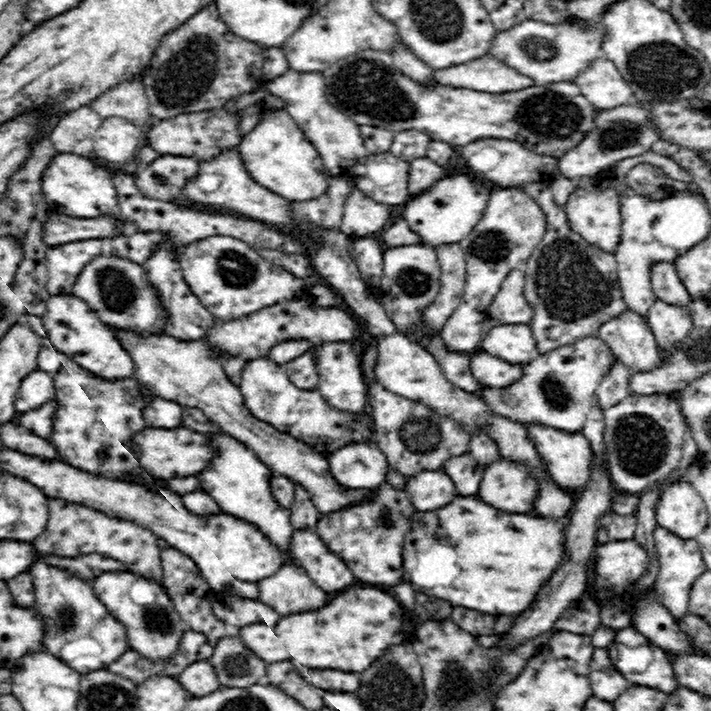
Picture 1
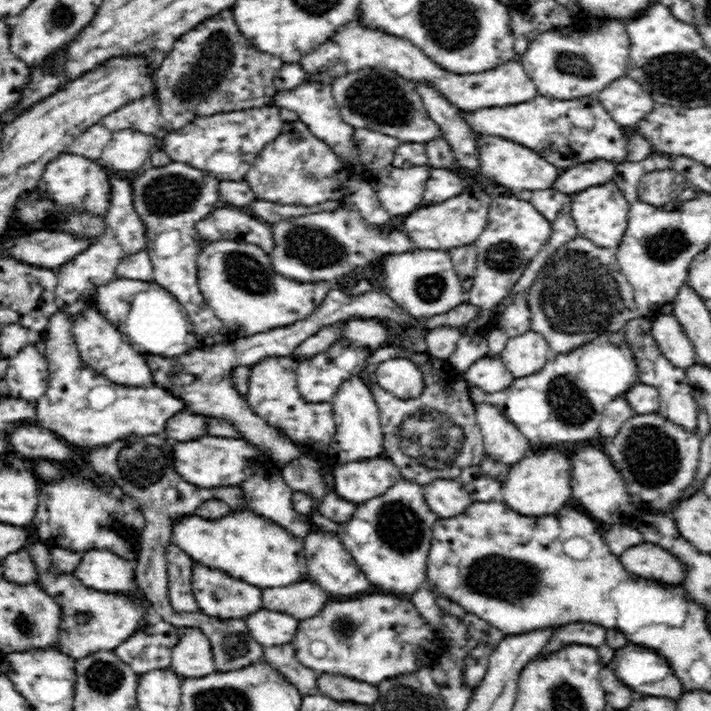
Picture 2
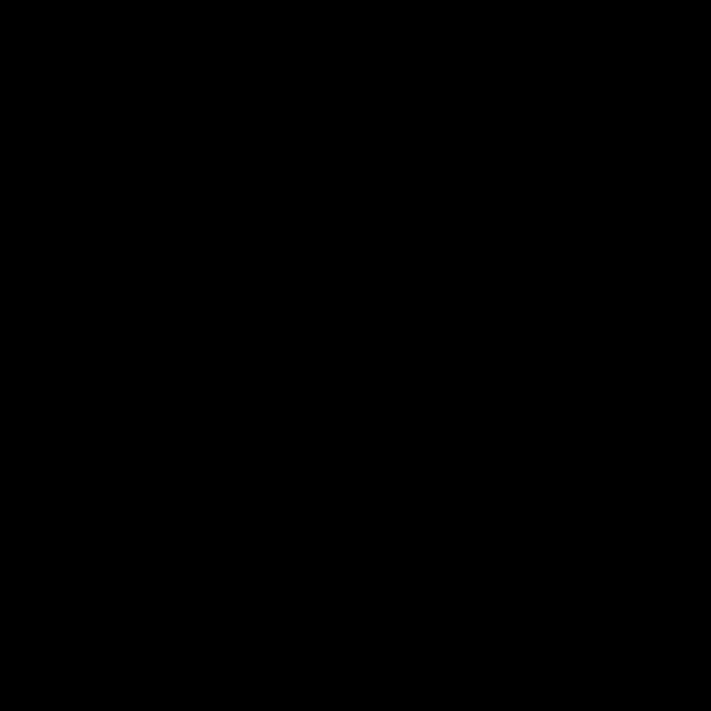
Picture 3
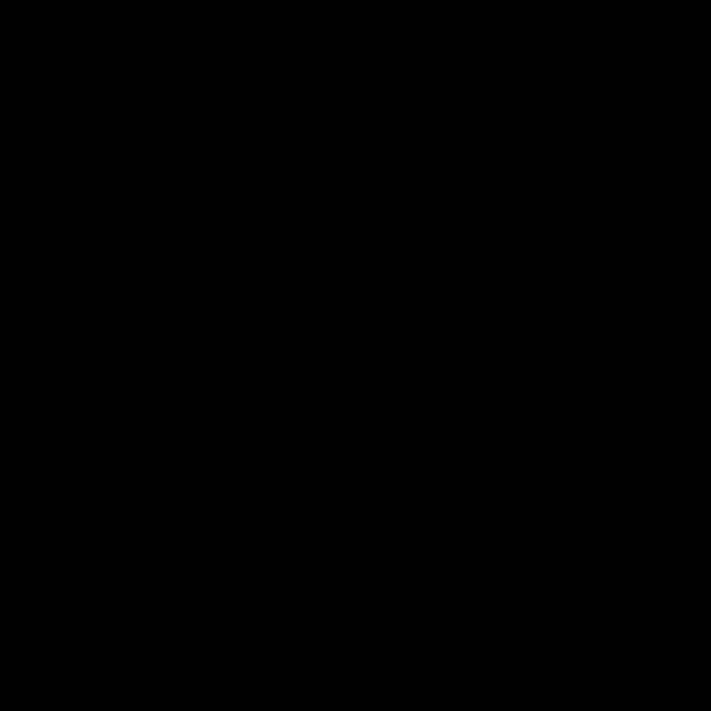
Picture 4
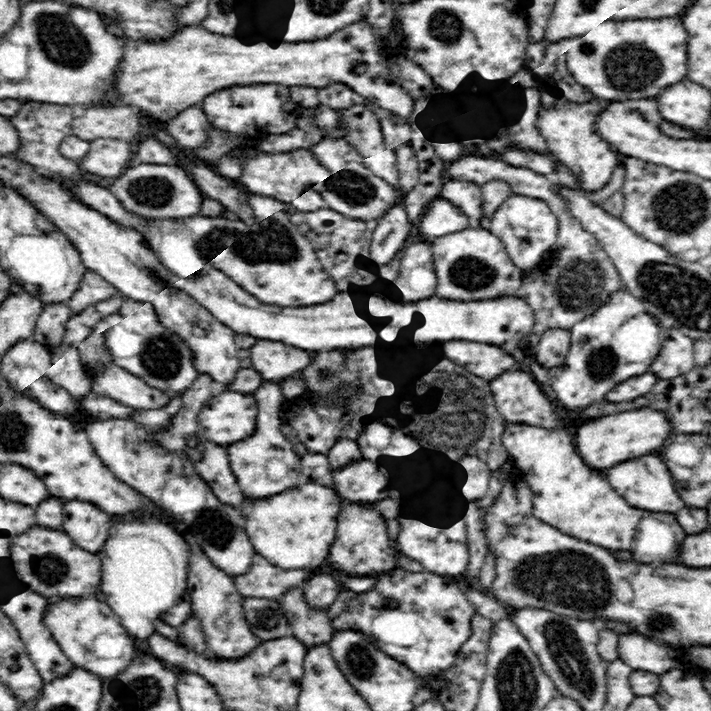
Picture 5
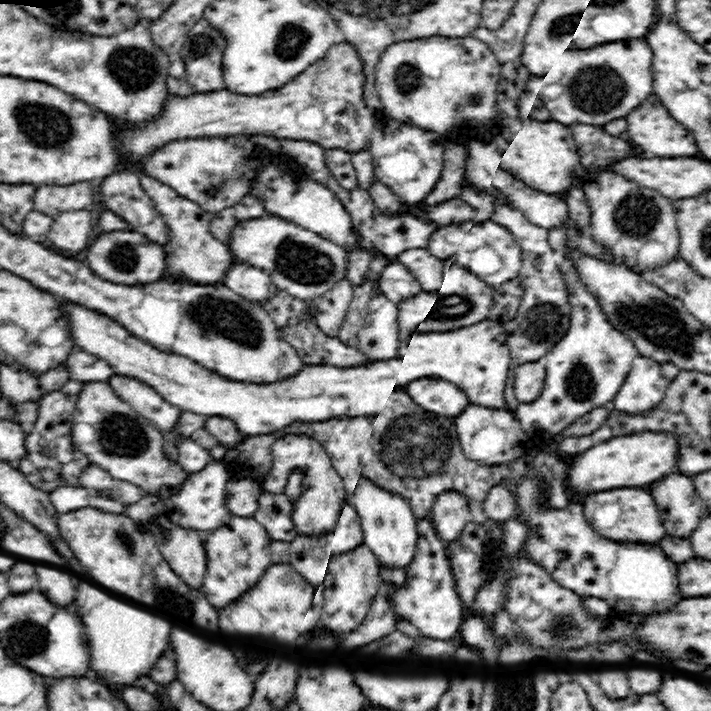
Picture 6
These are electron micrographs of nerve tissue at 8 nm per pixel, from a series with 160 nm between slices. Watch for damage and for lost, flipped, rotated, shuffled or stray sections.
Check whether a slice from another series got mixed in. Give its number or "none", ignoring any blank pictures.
none

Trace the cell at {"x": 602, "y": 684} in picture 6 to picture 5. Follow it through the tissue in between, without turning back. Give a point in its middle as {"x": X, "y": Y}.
{"x": 620, "y": 695}

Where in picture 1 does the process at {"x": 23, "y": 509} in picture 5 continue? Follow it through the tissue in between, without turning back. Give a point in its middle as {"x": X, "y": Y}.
{"x": 3, "y": 560}

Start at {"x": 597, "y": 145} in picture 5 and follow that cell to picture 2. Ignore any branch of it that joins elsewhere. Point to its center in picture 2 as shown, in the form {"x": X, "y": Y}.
{"x": 601, "y": 213}

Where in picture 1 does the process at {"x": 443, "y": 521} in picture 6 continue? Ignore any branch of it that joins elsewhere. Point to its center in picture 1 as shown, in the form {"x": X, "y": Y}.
{"x": 432, "y": 490}

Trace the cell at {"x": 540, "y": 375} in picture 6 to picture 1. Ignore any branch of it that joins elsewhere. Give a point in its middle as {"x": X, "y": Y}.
{"x": 514, "y": 342}

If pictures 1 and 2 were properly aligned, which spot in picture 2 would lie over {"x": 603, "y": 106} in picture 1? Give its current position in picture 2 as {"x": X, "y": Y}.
{"x": 612, "y": 117}

